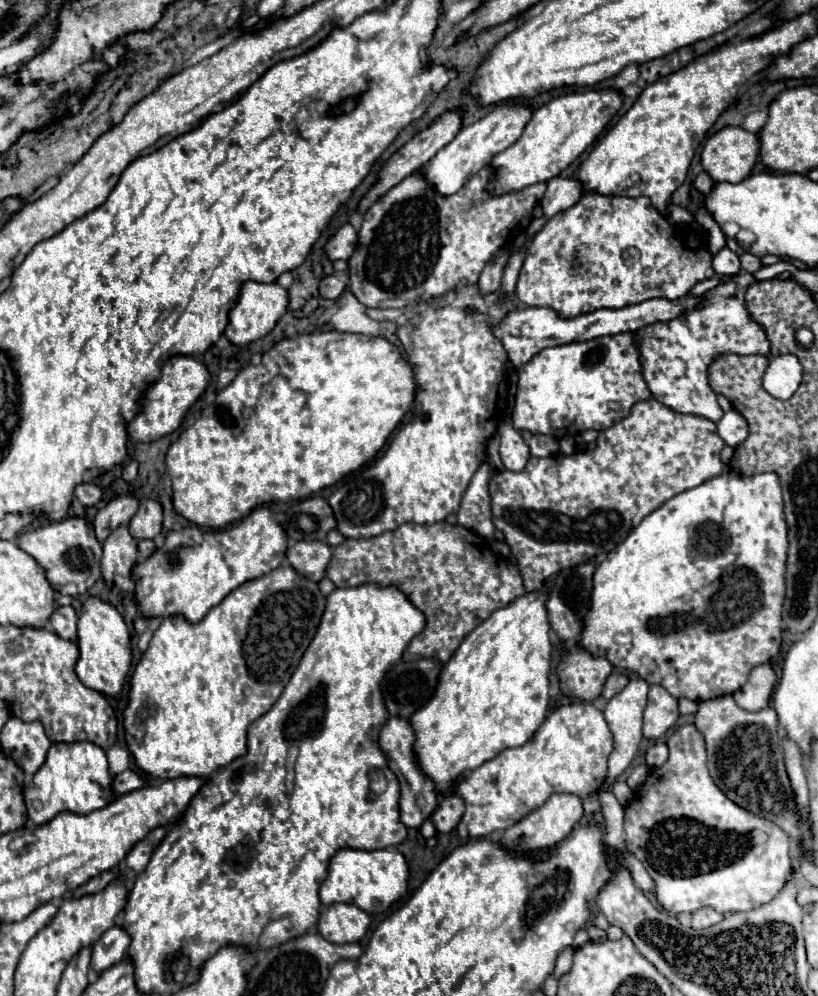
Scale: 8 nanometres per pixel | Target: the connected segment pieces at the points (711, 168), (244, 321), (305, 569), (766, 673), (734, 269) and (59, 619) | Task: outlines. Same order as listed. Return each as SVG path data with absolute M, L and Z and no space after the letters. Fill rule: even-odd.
M724 127L712 135L700 155L704 171L714 183L740 183L758 159L758 137L742 127Z
M246 281L240 287L236 305L230 309L228 313L228 327L224 331L224 335L228 337L230 343L234 343L236 347L246 347L256 339L262 339L264 335L268 335L276 321L286 313L288 307L288 293L286 289L282 289L278 283L256 283L256 281Z
M298 541L288 549L286 555L296 571L312 581L320 581L326 575L326 567L332 559L332 547L324 541Z
M768 663L754 667L752 675L748 677L748 683L734 693L734 699L746 711L760 711L768 707L774 683L776 683L776 673Z
M722 247L712 261L712 267L718 275L736 275L740 273L740 261L738 255L734 251L730 251L728 247Z
M58 607L50 617L50 629L66 641L76 641L78 613L72 607Z

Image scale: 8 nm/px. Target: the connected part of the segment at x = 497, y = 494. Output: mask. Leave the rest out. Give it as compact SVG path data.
M656 399L638 401L632 405L630 415L616 421L612 427L602 429L596 439L594 451L576 451L572 455L552 455L546 459L530 457L528 465L520 471L502 471L490 479L492 521L510 545L518 563L526 591L536 591L544 581L564 567L572 567L594 559L596 555L610 553L620 545L638 523L674 495L698 487L710 477L724 471L720 449L724 441L716 433L716 425L708 419L694 415L680 415L656 403Z

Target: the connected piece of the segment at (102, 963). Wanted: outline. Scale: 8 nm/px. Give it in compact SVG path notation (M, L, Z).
M122 927L108 929L100 941L94 943L92 951L92 969L102 973L104 969L116 965L120 959L124 959L130 945L130 935Z

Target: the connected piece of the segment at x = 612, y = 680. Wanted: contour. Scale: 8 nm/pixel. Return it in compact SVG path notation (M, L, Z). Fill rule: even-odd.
M614 671L610 677L608 677L608 681L606 681L606 685L604 685L604 699L612 699L612 695L616 695L616 693L620 693L624 687L626 687L626 683L628 683L628 677L622 673L622 671Z

